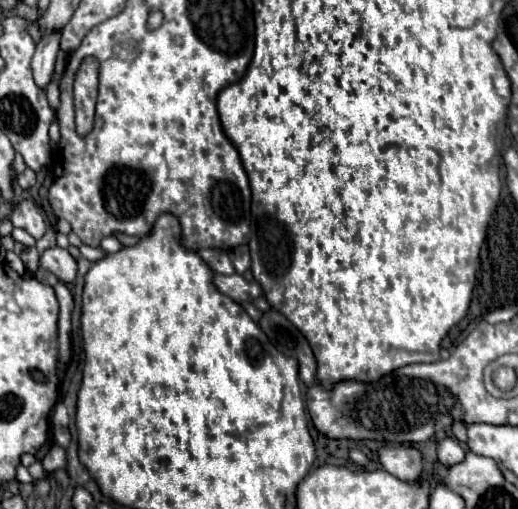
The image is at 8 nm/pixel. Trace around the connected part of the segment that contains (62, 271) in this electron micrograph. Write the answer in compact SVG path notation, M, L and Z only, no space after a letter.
M50 248L40 256L40 266L50 270L52 274L56 274L60 278L60 282L70 284L76 280L76 260L68 254L68 250L64 248Z

